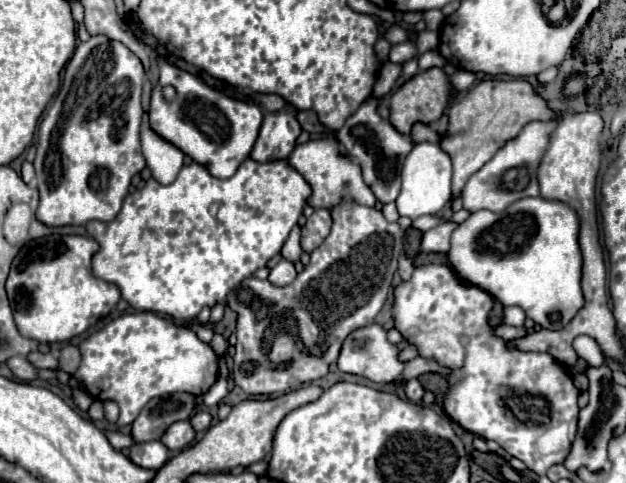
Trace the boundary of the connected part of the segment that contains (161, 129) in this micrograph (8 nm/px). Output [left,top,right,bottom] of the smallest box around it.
[148,62,262,178]

